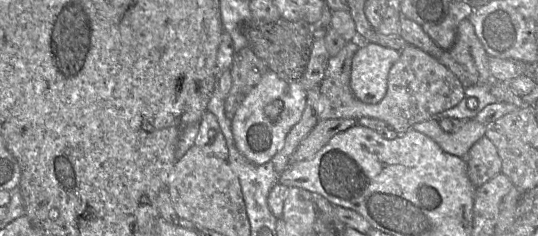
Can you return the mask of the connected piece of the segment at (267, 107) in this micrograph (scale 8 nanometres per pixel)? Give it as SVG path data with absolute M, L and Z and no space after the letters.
M268 70L244 98L231 120L237 149L253 164L271 161L288 133L301 120L305 106L306 91L300 82L288 82Z

